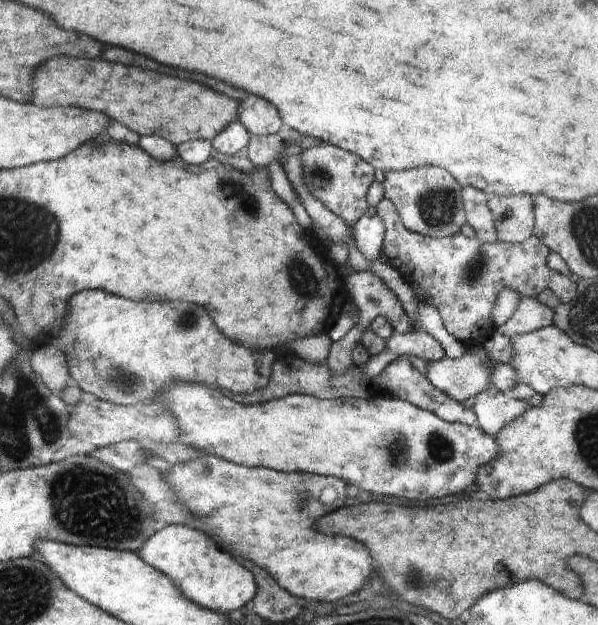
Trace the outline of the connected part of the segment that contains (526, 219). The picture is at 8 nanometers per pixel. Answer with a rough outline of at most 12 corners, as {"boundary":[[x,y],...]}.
{"boundary":[[489,195],[497,239],[526,242],[535,231],[528,195]]}

